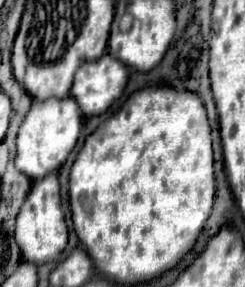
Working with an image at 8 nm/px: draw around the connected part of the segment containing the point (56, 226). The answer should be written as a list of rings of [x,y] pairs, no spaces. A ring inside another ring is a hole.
[[[48,173],[48,177],[40,177],[40,181],[32,181],[32,189],[16,215],[16,243],[20,245],[22,257],[36,265],[48,263],[56,259],[66,243],[68,243],[68,229],[64,223],[64,213],[60,209],[60,187],[58,175]]]

